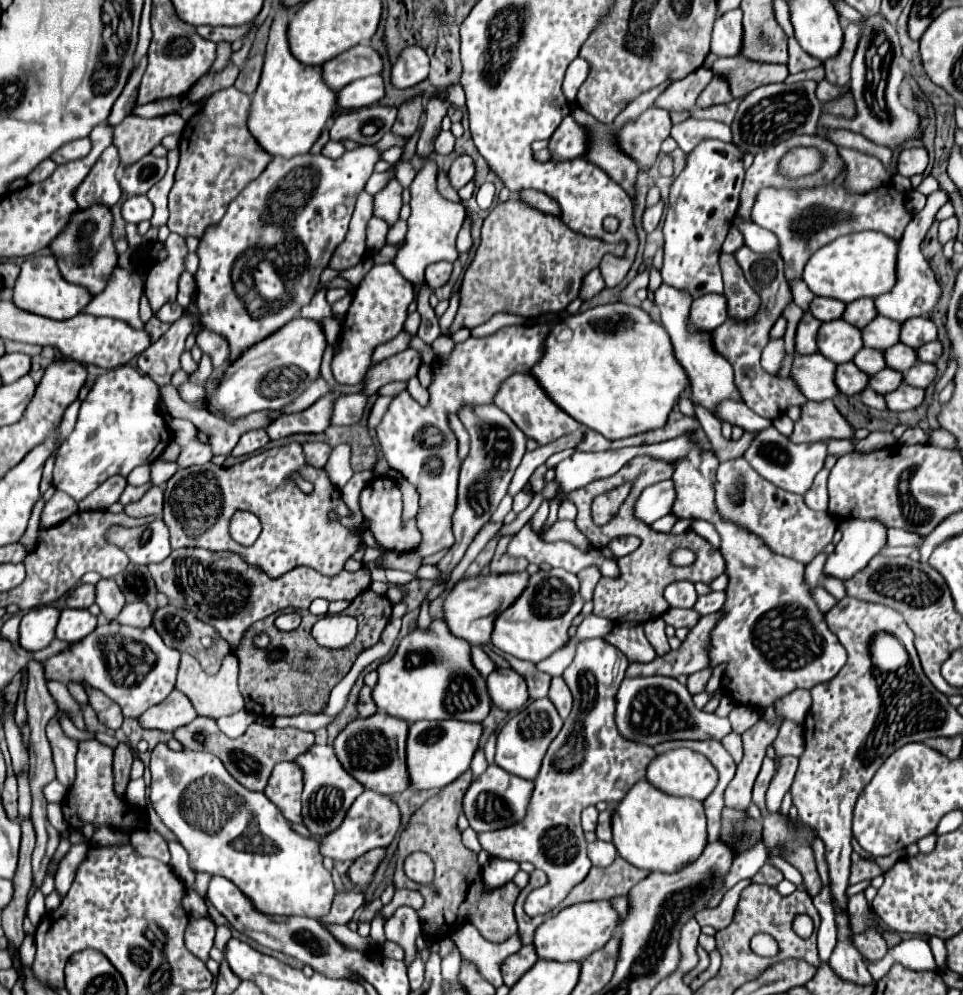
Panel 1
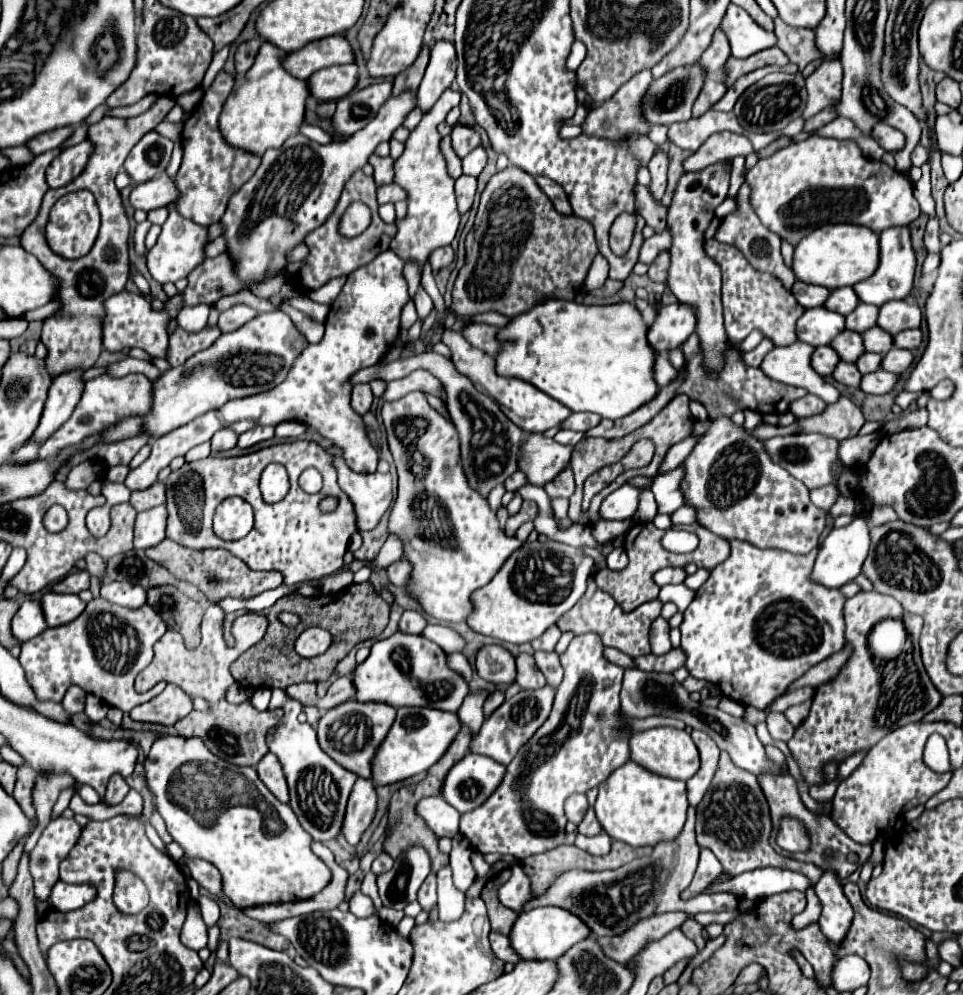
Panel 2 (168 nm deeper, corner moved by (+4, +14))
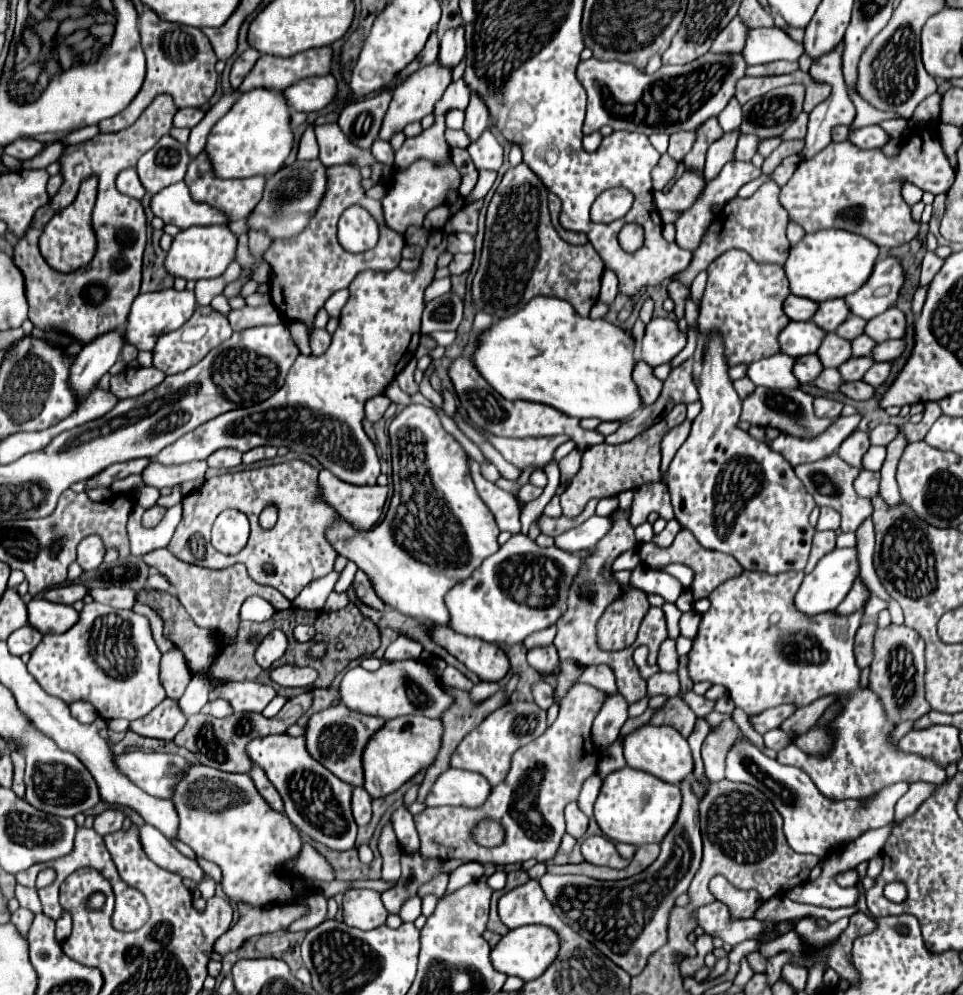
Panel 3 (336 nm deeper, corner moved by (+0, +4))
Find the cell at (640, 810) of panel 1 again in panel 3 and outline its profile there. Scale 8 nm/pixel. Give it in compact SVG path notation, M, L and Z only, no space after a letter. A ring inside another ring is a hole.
M624 767L620 771L610 773L604 779L598 801L594 805L594 817L602 833L612 841L640 847L648 843L660 843L666 837L666 833L674 827L678 819L680 805L682 805L680 787L664 783L650 773Z

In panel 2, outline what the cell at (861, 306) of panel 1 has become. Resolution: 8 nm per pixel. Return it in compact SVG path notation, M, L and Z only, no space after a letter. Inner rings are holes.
M840 287L836 291L830 291L830 297L824 303L826 309L836 311L840 315L848 315L856 305L858 305L858 297L852 287Z

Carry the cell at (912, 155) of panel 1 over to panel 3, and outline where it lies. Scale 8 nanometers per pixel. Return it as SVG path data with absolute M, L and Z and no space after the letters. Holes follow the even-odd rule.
M870 125L854 131L850 141L862 149L882 149L890 141L890 135L880 125Z

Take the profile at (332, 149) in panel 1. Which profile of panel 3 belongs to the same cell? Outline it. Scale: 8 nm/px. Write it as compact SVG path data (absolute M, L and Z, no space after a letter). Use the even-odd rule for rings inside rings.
M306 129L302 135L302 141L300 141L300 147L298 147L298 157L300 159L318 159L318 153L320 153L320 149L318 149L314 131Z

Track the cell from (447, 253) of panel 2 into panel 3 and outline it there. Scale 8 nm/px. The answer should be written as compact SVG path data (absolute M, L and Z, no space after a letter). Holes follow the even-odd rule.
M458 253L458 255L454 255L454 259L452 259L452 263L448 265L448 269L450 269L452 275L460 275L460 273L468 271L470 265L472 265L472 255L462 255L462 253Z

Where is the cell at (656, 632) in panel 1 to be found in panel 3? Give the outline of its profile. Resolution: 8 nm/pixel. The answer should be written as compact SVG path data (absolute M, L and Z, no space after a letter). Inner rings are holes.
M666 639L660 645L658 667L660 667L660 671L676 671L678 669L678 655L676 655L676 647L674 647L674 639Z

